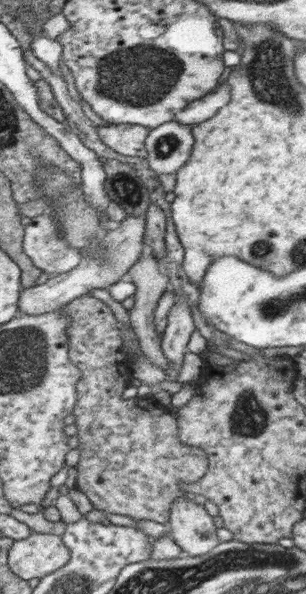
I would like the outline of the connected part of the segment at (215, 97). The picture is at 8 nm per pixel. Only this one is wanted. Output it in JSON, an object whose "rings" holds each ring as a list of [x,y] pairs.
{"rings":[[[224,83],[214,93],[194,100],[174,115],[174,121],[180,125],[196,125],[210,119],[222,105],[230,99],[230,87]]]}

